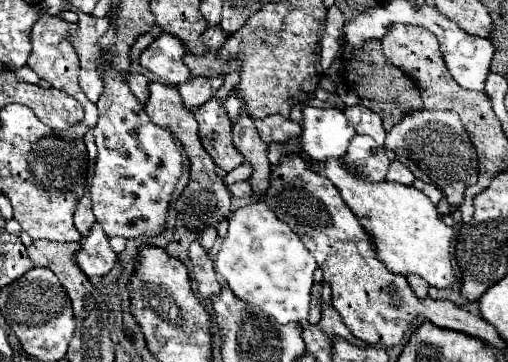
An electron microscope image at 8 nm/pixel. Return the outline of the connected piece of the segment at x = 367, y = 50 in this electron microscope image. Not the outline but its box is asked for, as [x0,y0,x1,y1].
[340,40,424,130]

